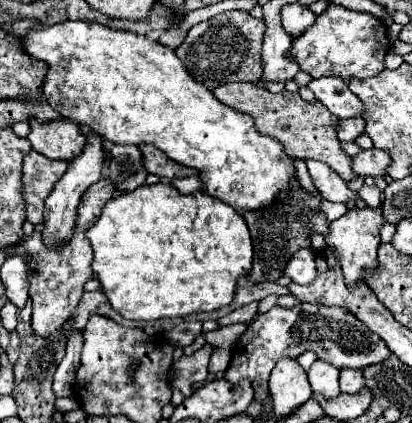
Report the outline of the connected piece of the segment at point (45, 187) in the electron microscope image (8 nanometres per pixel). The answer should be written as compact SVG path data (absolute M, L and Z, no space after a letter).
M31 151L23 163L23 191L27 201L27 221L33 225L43 223L43 205L51 195L55 183L65 173L65 161L49 161L47 157Z

